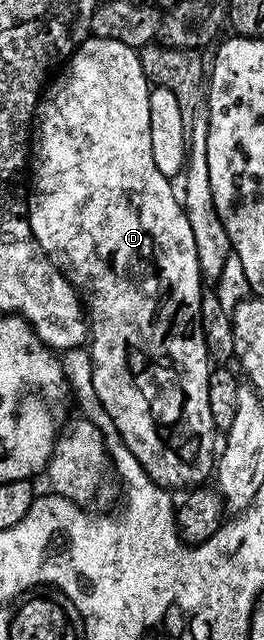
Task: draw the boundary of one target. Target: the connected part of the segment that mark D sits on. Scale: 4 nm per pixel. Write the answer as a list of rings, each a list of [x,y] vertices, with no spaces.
[[[88,36],[87,40],[82,41],[79,48],[70,56],[69,65],[71,65],[71,70],[61,74],[52,85],[50,82],[39,98],[37,120],[33,125],[34,132],[35,129],[39,132],[39,146],[36,149],[34,146],[33,164],[29,169],[31,189],[29,185],[27,222],[47,258],[67,277],[69,283],[82,298],[86,315],[89,318],[89,352],[93,371],[93,387],[103,405],[103,410],[115,425],[115,432],[123,440],[125,447],[133,451],[137,463],[145,467],[149,479],[153,479],[162,489],[183,491],[188,487],[199,487],[206,482],[203,481],[206,477],[212,476],[217,465],[217,441],[215,445],[217,430],[213,423],[213,416],[210,414],[209,396],[206,391],[212,366],[207,356],[205,335],[201,331],[201,299],[204,286],[199,285],[201,270],[197,259],[197,247],[193,239],[193,227],[189,227],[187,211],[177,196],[176,186],[174,189],[171,186],[174,184],[165,175],[161,175],[161,171],[157,171],[153,163],[153,143],[149,143],[149,127],[151,126],[149,82],[143,73],[138,52],[117,39]]]

